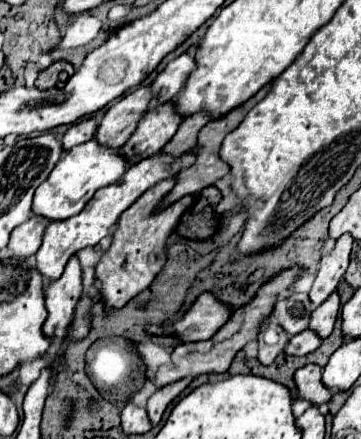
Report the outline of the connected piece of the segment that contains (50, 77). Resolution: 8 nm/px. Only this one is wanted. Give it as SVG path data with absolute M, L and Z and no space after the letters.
M53 62L49 68L41 70L35 86L37 86L39 90L61 88L61 86L65 86L65 82L73 76L73 72L75 72L73 64L69 64L69 62Z

